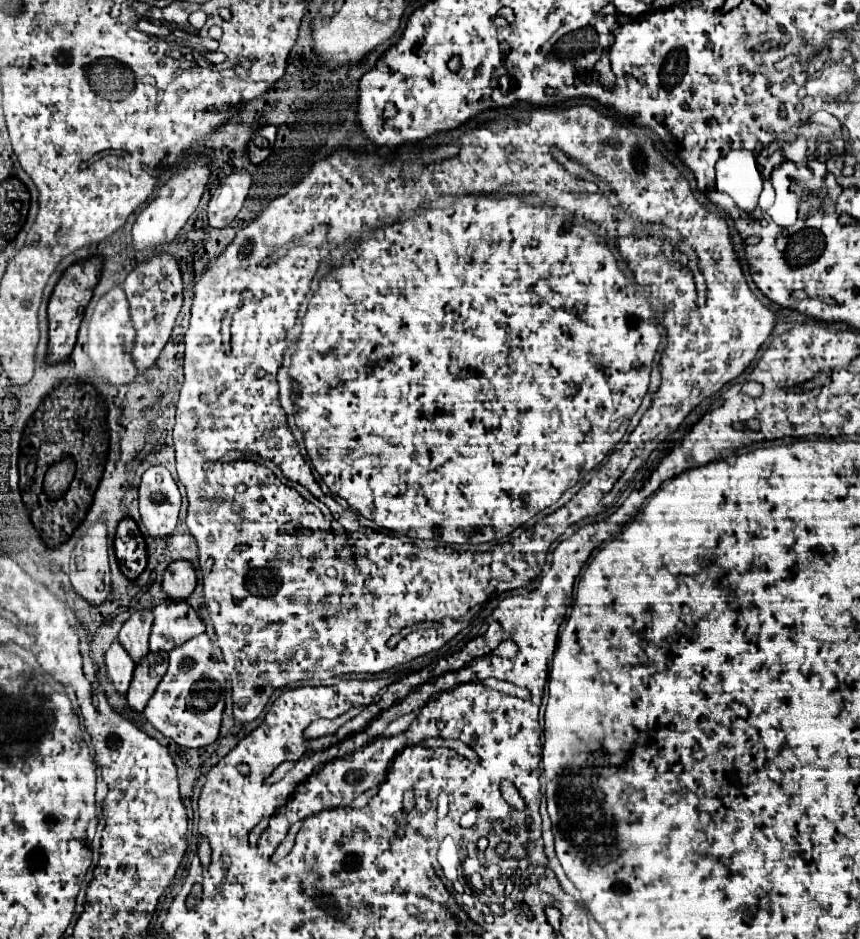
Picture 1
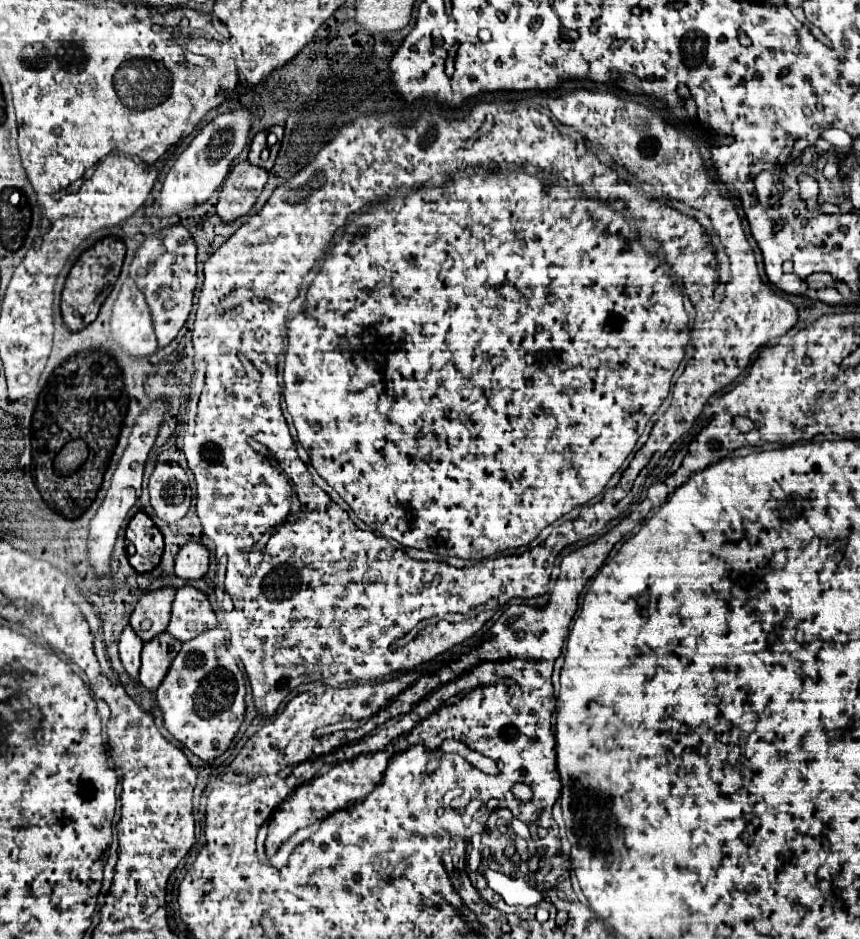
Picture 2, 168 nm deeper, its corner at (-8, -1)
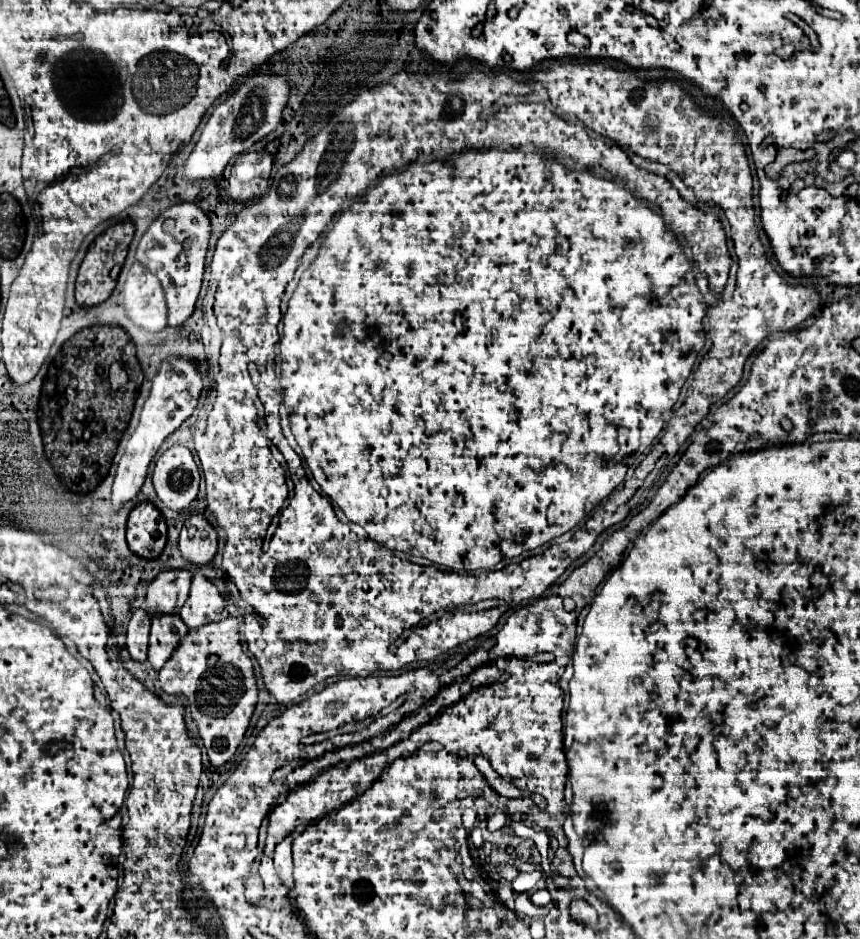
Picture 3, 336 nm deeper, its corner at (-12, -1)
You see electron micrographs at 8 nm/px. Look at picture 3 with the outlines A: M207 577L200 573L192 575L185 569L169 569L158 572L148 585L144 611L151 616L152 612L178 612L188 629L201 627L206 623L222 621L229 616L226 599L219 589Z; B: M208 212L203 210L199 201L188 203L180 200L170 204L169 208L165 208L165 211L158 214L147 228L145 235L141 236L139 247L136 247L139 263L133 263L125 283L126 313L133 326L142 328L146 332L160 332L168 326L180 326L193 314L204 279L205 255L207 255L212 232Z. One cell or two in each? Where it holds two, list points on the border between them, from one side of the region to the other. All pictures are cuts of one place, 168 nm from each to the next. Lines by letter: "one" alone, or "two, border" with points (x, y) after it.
A: two, border (192, 575), (188, 597), (179, 611)
B: two, border (139, 263), (141, 262), (158, 278), (166, 301), (168, 325)

